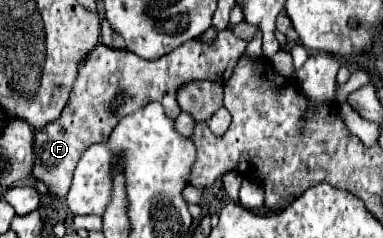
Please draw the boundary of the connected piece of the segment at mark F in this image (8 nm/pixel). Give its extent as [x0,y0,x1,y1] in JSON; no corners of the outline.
[32,29,246,209]

